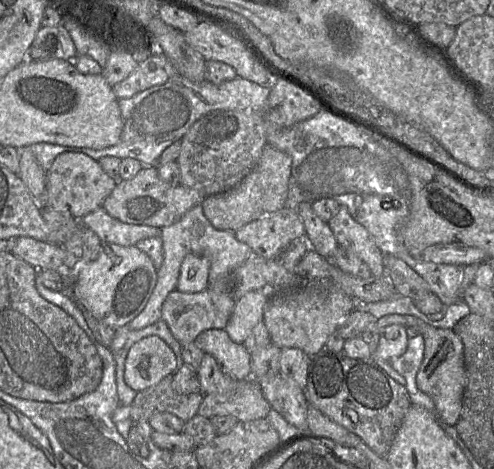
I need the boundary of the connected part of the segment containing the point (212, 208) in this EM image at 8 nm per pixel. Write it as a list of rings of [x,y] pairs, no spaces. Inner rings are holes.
[[[266,144],[254,169],[235,188],[204,198],[205,217],[218,230],[236,232],[251,221],[281,210],[288,195],[291,165],[289,154]]]

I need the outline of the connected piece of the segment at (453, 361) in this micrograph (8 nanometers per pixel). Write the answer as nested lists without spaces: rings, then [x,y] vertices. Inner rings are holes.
[[[386,315],[370,324],[360,335],[369,343],[375,334],[382,328],[399,324],[406,328],[416,328],[424,337],[424,359],[417,373],[416,383],[418,388],[431,397],[435,404],[436,416],[450,426],[456,426],[461,410],[464,391],[467,385],[465,370],[464,345],[462,340],[452,329],[438,329],[424,323],[411,315]]]

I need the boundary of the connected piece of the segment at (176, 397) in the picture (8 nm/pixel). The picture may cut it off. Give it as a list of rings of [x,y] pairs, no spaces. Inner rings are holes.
[[[173,374],[158,384],[137,392],[130,405],[130,419],[134,422],[148,421],[154,414],[169,412],[186,422],[193,418],[202,403],[202,392],[178,394],[172,387]]]

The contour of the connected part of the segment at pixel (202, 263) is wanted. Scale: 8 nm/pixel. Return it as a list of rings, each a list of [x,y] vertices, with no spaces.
[[[187,254],[181,264],[176,290],[183,293],[197,293],[208,287],[209,260]]]

